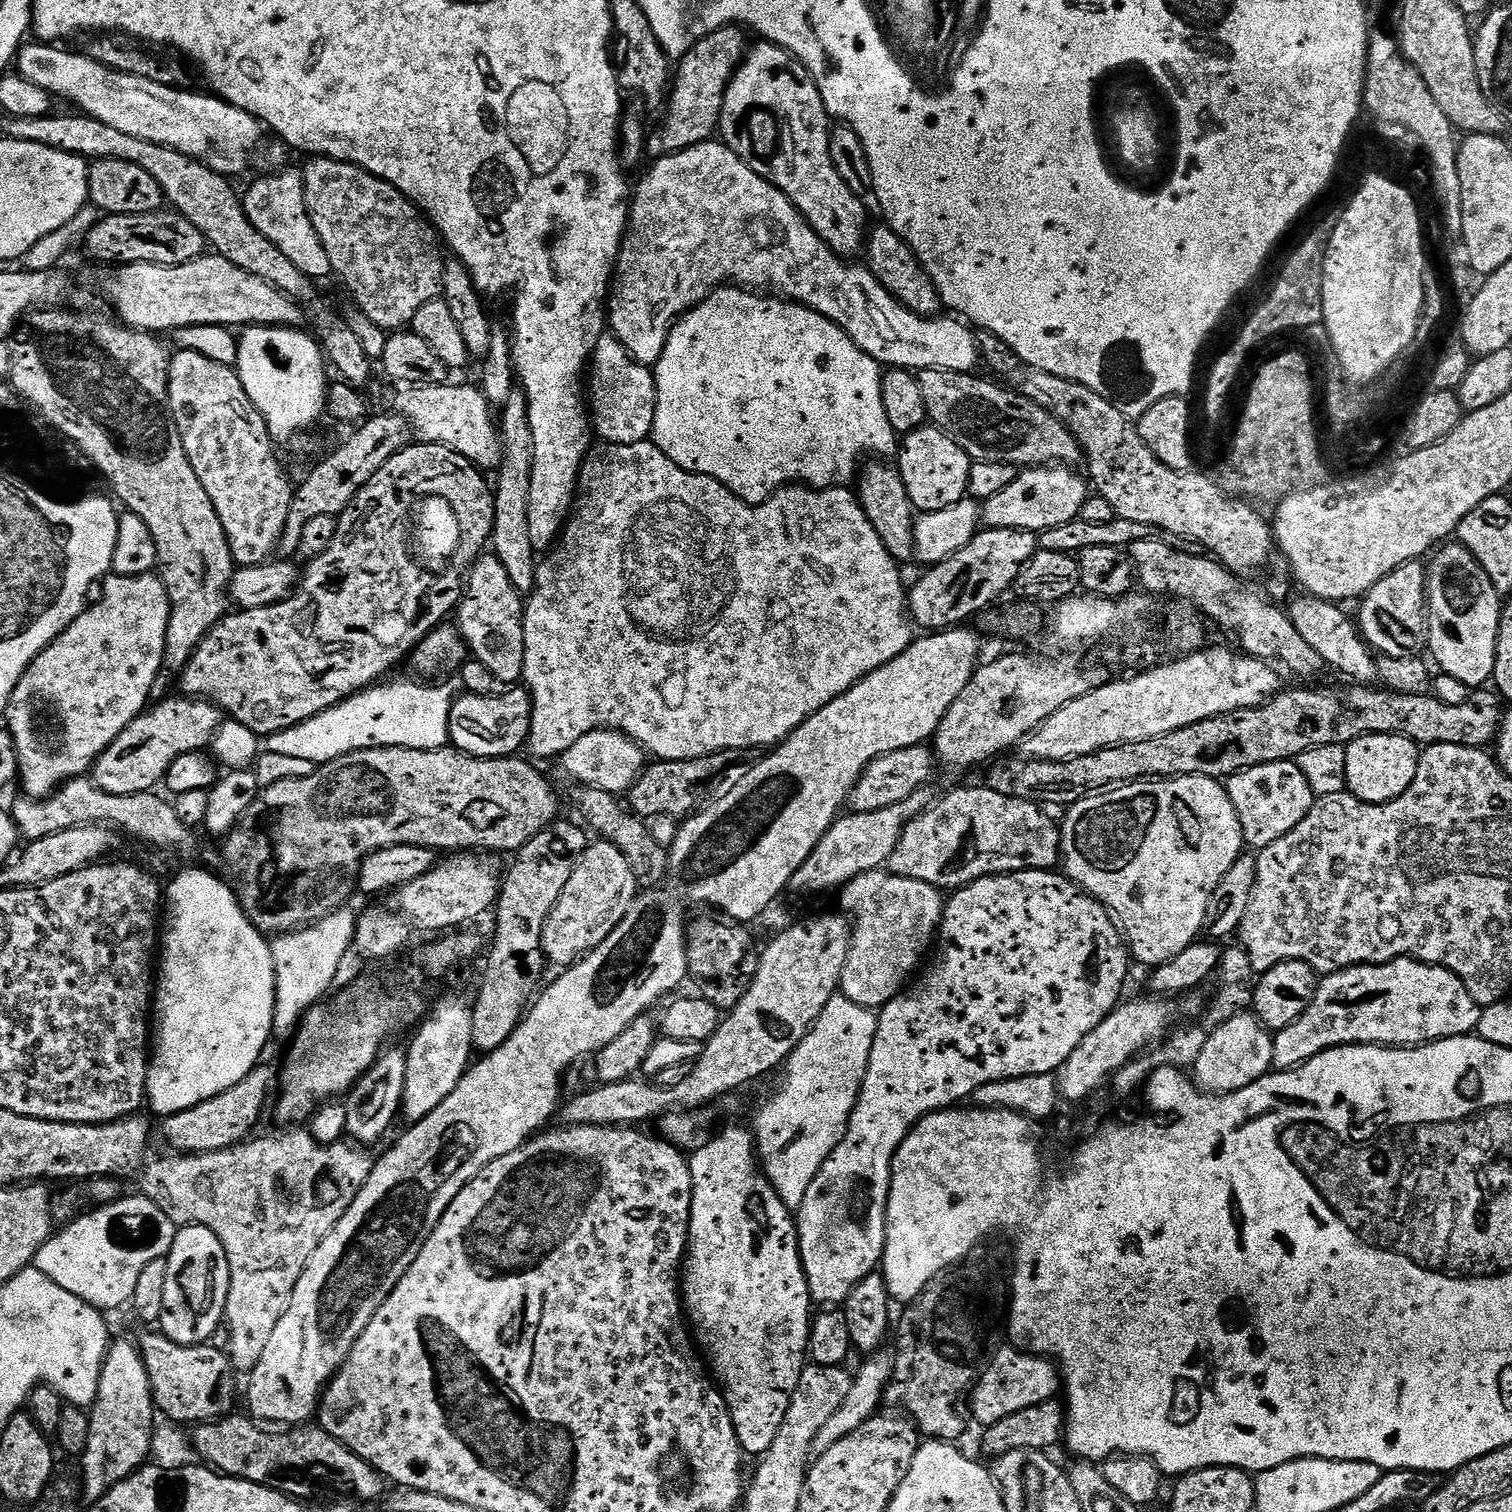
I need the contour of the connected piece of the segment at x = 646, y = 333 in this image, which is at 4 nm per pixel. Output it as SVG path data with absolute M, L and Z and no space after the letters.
M709 142L699 144L693 148L687 148L681 152L676 152L672 156L662 156L655 161L656 164L640 180L640 185L635 185L634 195L630 200L628 209L628 227L624 233L624 239L620 242L620 251L616 253L616 263L614 265L614 275L610 281L610 291L606 301L606 324L610 329L611 335L622 342L622 346L633 356L639 364L655 366L660 361L660 355L666 342L668 334L672 331L674 321L683 316L685 312L695 308L696 305L704 301L712 292L725 286L739 286L745 290L767 290L773 297L783 298L789 302L801 304L804 308L814 310L830 322L834 322L846 335L852 339L857 346L870 358L874 358L882 366L888 368L906 368L909 370L950 370L951 372L970 372L977 371L976 364L981 363L980 351L976 345L976 332L967 323L953 318L948 314L940 314L935 318L930 316L919 316L911 312L909 308L899 304L884 287L880 285L867 267L860 266L855 268L852 262L843 257L837 256L836 252L830 250L828 244L818 238L818 234L804 221L804 215L792 205L768 180L763 180L738 154L734 154L722 142Z

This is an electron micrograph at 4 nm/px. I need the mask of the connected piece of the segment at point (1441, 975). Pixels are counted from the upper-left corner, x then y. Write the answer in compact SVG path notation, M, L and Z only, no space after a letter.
M1399 956L1397 960L1391 960L1385 964L1359 964L1353 968L1343 968L1340 972L1327 973L1327 975L1317 983L1316 993L1310 1002L1310 1006L1306 1010L1306 1014L1302 1014L1290 1026L1286 1026L1281 1032L1277 1032L1273 1035L1272 1045L1274 1046L1274 1058L1272 1059L1272 1067L1276 1070L1298 1068L1300 1065L1305 1064L1310 1058L1314 1058L1319 1052L1325 1052L1331 1048L1341 1048L1347 1044L1382 1044L1386 1048L1414 1048L1418 1044L1433 1044L1434 1042L1445 1040L1446 1038L1467 1036L1476 1032L1481 1011L1480 1005L1474 1002L1474 998L1470 998L1470 994L1462 982L1462 978L1458 978L1458 974L1454 974L1450 970L1446 970L1437 964L1424 964L1420 960L1413 960L1410 956Z

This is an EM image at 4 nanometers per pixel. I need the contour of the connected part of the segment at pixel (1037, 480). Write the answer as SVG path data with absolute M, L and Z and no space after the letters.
M1037 466L1021 471L1016 480L1006 486L1006 490L983 501L983 523L989 528L1026 530L1039 534L1077 519L1083 513L1080 511L1088 500L1090 488L1083 475L1080 477L1072 471L1076 470L1068 466Z

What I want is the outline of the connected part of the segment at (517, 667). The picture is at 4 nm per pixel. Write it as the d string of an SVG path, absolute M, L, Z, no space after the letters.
M495 554L481 555L466 577L464 591L455 609L455 619L468 651L501 685L512 686L524 674L524 609L525 597L510 582L506 566Z

